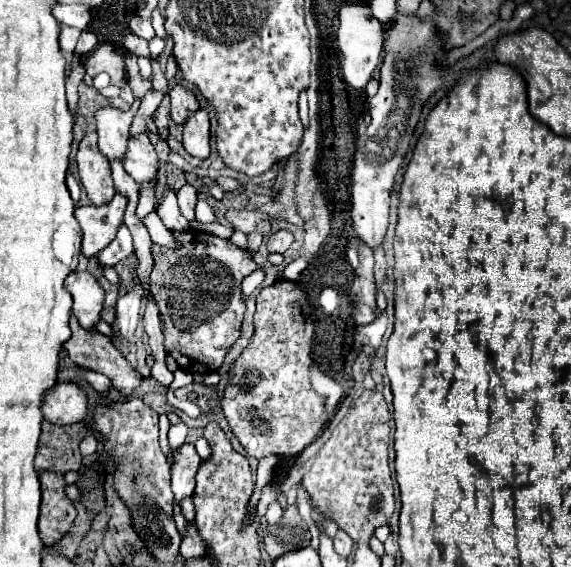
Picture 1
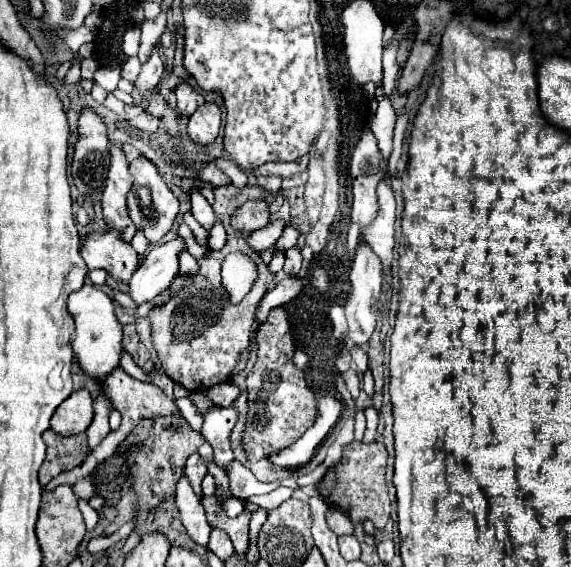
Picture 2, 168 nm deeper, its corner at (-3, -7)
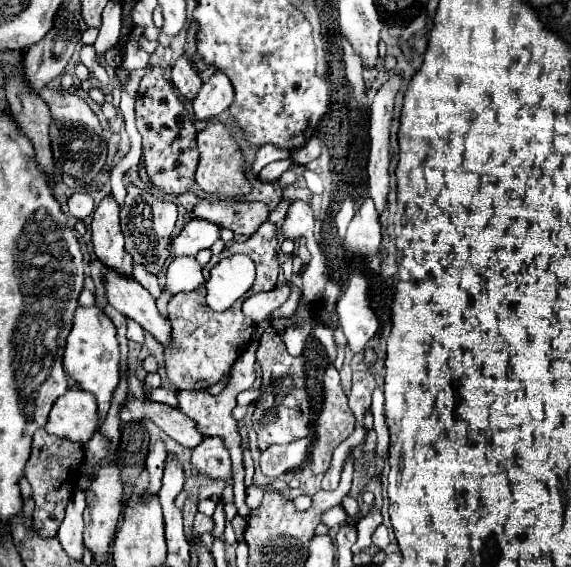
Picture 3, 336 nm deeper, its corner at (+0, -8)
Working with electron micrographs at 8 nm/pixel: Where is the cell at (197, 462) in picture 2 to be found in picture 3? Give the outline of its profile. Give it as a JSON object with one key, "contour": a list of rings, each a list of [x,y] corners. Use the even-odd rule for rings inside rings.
{"contour":[[[206,437],[200,445],[196,445],[192,449],[190,463],[194,469],[198,469],[198,473],[210,479],[220,479],[220,481],[232,479],[230,455],[220,437]]]}

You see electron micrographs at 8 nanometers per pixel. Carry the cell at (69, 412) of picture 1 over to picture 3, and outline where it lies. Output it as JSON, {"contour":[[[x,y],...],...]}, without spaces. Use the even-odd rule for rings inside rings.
{"contour":[[[68,389],[66,395],[56,399],[44,429],[50,435],[84,445],[96,431],[96,425],[98,415],[94,395],[80,389]]]}

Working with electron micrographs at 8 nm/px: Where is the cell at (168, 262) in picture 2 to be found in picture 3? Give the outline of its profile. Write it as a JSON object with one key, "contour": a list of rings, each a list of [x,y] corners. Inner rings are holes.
{"contour":[[[192,219],[186,223],[186,227],[180,231],[178,237],[172,237],[166,251],[168,251],[168,261],[184,255],[196,255],[202,249],[212,247],[214,241],[220,237],[220,225],[210,223],[206,219]]]}

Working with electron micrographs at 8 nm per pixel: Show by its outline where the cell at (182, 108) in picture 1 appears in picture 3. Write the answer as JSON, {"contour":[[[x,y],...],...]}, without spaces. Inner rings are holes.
{"contour":[[[180,57],[176,61],[176,65],[172,67],[172,81],[174,81],[178,93],[186,101],[194,101],[194,97],[196,97],[200,85],[202,85],[196,69],[192,67],[192,63],[186,57]]]}

